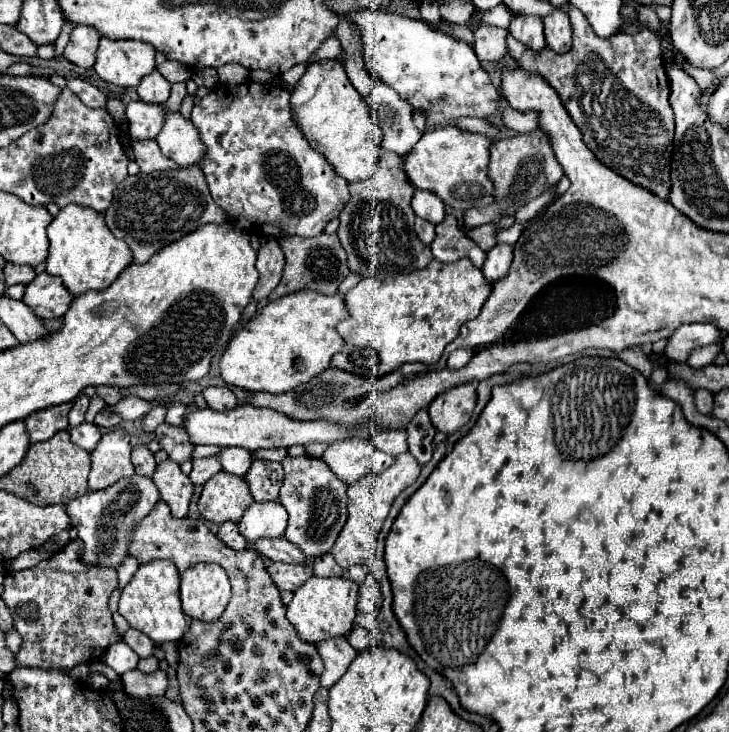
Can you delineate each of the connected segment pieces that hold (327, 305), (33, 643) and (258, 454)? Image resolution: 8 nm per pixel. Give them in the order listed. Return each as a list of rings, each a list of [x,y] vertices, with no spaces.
[[[296,291],[284,295],[276,301],[266,303],[236,335],[230,339],[222,359],[220,373],[228,385],[236,385],[246,391],[266,391],[266,393],[284,393],[294,389],[300,383],[310,381],[314,375],[330,367],[334,353],[342,351],[344,339],[336,331],[336,323],[346,319],[346,305],[340,295],[322,295],[314,291]]]
[[[74,539],[36,567],[6,575],[2,599],[22,637],[22,645],[14,653],[16,667],[64,671],[78,663],[98,661],[110,645],[122,641],[108,607],[110,595],[118,587],[116,569],[84,563],[82,555],[82,541]]]
[[[258,449],[252,453],[254,459],[272,459],[272,461],[282,461],[288,453],[284,449]]]

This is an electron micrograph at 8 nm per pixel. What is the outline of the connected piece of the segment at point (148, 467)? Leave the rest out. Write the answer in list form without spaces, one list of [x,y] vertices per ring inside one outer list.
[[[146,445],[132,447],[132,463],[134,463],[138,473],[148,475],[148,477],[152,477],[154,469],[156,469],[156,461],[154,461],[154,457]]]

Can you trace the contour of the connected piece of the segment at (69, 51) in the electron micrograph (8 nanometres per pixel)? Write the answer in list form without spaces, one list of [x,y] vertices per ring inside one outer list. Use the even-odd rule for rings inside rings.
[[[76,25],[62,57],[66,57],[74,65],[90,69],[96,61],[94,55],[96,55],[98,41],[100,41],[100,33],[96,29],[88,25]]]

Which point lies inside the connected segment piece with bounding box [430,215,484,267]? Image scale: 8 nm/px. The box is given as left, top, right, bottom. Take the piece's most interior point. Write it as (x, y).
(450, 244)

